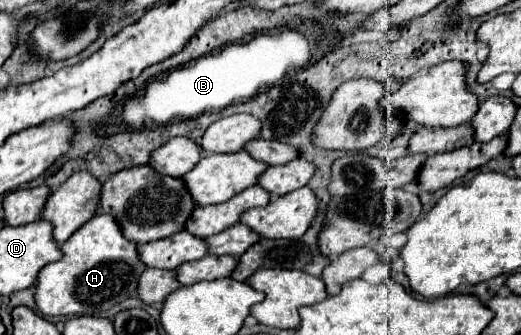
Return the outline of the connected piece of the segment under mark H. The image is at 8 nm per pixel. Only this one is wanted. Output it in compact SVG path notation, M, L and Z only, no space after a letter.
M95 215L81 229L77 229L69 241L61 245L65 255L57 263L49 263L49 267L41 269L35 285L35 301L37 311L41 315L101 315L113 307L113 303L121 303L127 297L135 295L139 277L147 269L147 265L139 257L139 249L135 241L123 237L121 227L111 215Z

